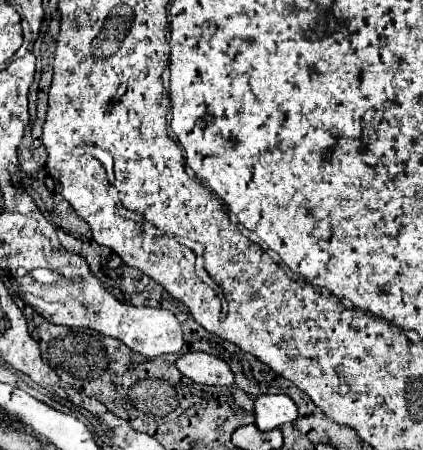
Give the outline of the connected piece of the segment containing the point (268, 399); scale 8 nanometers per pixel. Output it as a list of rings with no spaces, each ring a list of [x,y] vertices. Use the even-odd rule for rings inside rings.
[[[259,394],[255,396],[255,426],[263,432],[281,428],[297,418],[295,402],[285,394]]]

